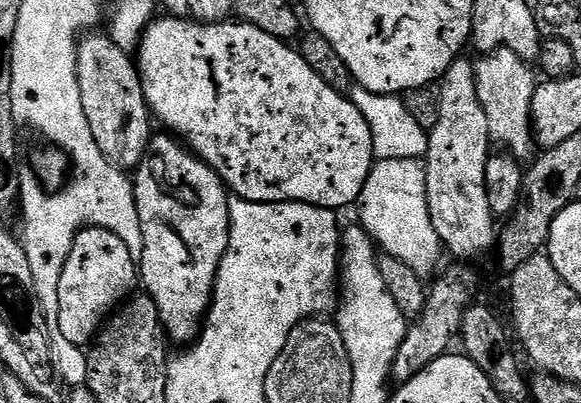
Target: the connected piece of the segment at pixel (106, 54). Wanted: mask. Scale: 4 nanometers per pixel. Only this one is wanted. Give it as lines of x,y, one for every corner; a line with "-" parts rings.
96,33
85,34
77,49
82,109
86,113
86,121
90,121
90,133
94,133
94,141
98,141
98,149
102,149
105,157
118,168
135,169
143,161
154,134
140,72
133,56
122,50
107,34
92,34

